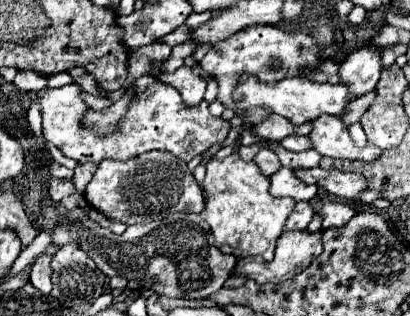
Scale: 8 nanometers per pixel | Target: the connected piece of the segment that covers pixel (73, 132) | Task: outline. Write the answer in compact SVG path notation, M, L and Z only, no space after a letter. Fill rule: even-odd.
M140 77L130 85L130 89L134 89L134 97L130 99L128 111L118 121L110 137L102 137L102 133L94 133L94 129L86 129L86 125L82 125L82 117L86 117L86 113L92 111L92 107L88 107L88 103L80 97L82 87L78 83L70 83L60 89L24 93L22 109L28 109L32 99L36 99L42 107L42 129L46 141L54 143L66 157L76 159L78 163L100 163L104 159L128 161L152 149L170 151L172 155L188 163L192 157L204 153L212 145L222 143L230 131L230 123L222 117L214 117L208 111L206 101L202 101L196 107L186 107L180 99L180 93L174 87L160 83L156 77Z

